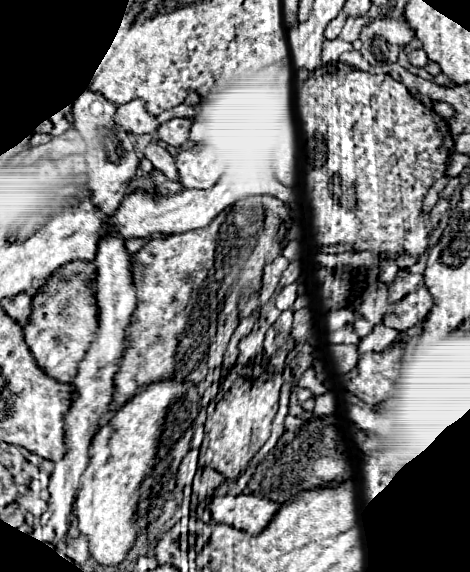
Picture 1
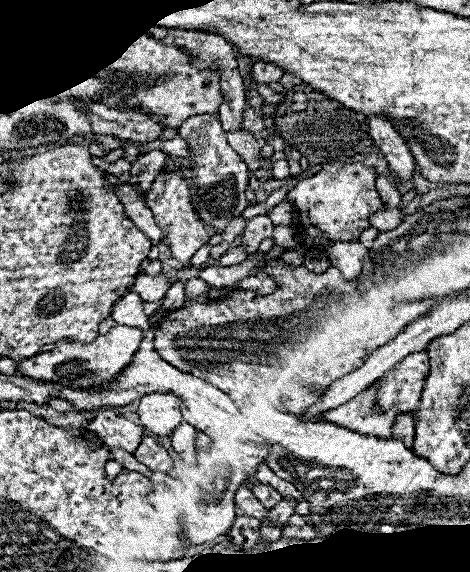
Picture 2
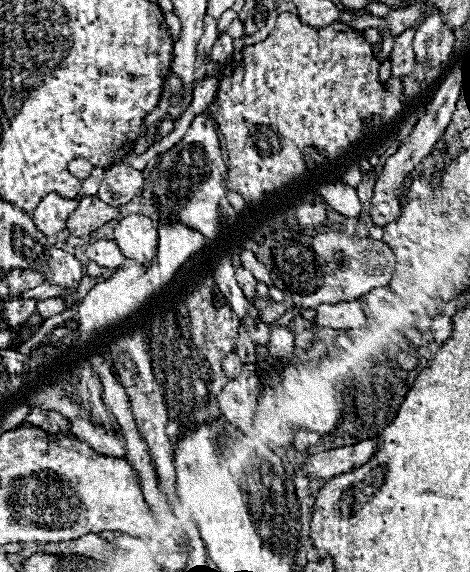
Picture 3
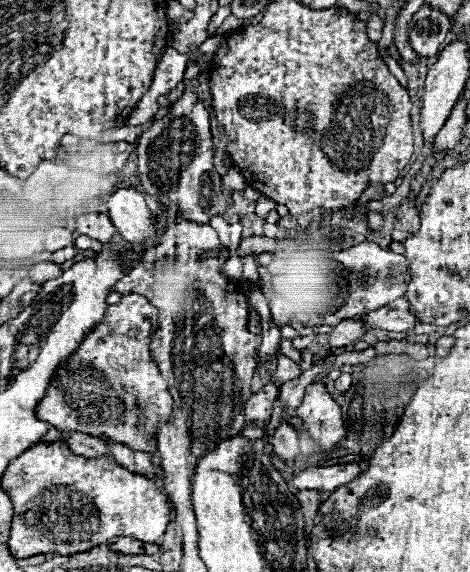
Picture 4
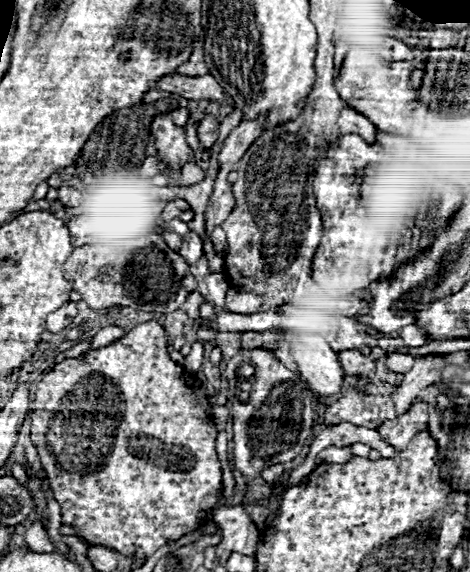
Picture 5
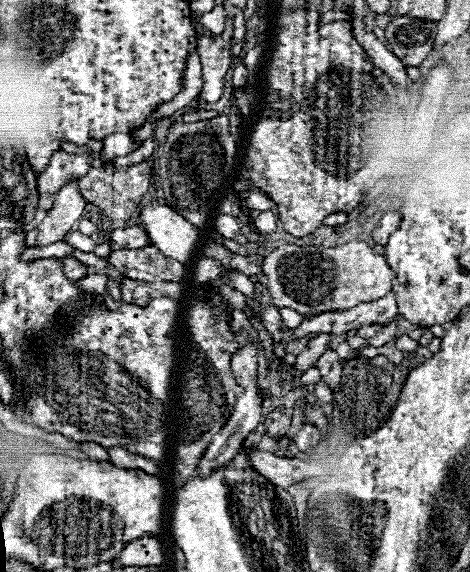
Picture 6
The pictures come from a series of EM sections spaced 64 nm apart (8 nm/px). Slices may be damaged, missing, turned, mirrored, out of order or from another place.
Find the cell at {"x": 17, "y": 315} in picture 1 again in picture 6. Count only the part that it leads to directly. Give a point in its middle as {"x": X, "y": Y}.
{"x": 120, "y": 458}

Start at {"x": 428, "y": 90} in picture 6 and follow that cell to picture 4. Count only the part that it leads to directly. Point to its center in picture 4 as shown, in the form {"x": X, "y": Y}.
{"x": 446, "y": 79}

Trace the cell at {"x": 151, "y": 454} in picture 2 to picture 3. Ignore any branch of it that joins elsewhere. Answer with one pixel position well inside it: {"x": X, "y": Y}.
{"x": 92, "y": 215}

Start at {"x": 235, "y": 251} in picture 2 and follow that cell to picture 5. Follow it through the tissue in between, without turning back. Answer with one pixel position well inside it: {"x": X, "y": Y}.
{"x": 192, "y": 249}

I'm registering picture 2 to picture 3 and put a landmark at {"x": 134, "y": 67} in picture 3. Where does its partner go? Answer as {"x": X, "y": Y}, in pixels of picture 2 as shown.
{"x": 0, "y": 436}

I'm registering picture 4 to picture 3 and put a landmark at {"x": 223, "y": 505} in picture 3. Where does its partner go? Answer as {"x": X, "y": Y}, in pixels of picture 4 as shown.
{"x": 226, "y": 522}

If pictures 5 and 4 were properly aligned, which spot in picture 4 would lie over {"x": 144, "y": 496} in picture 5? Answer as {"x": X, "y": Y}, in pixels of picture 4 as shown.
{"x": 289, "y": 64}

